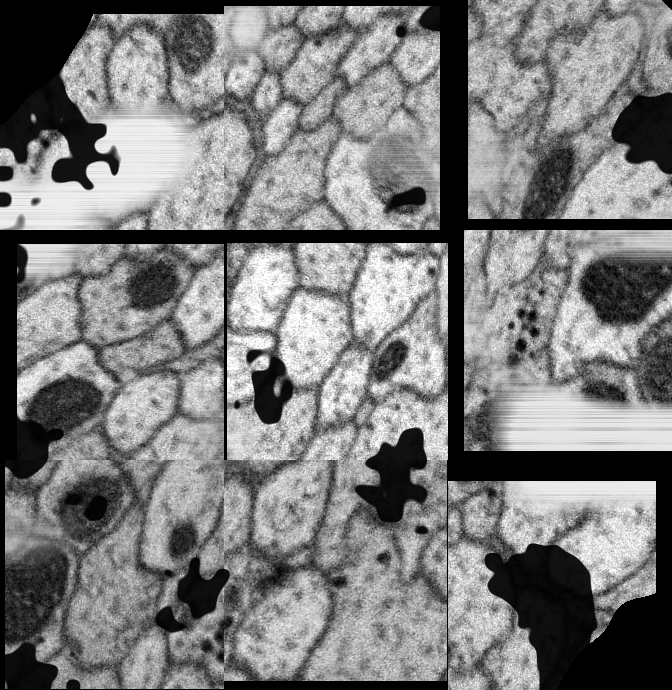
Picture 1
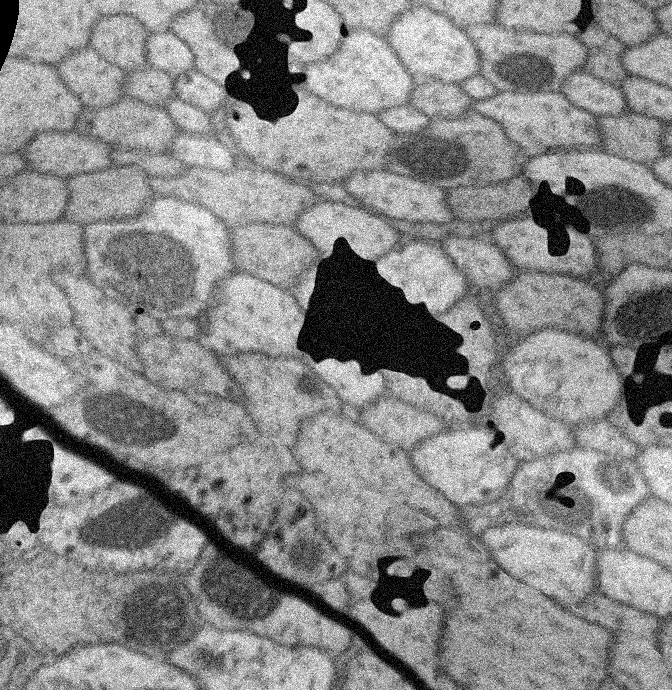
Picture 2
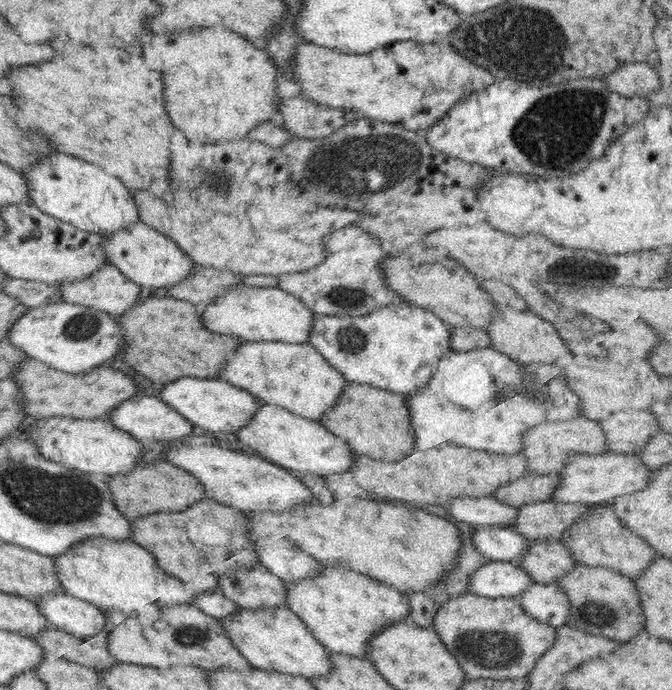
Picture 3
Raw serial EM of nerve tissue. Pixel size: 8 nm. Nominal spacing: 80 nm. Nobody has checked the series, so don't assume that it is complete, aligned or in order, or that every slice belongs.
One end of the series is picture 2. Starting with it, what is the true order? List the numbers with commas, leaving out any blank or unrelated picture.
2, 1, 3

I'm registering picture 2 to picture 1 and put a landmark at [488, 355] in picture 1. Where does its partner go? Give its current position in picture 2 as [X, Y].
[283, 493]

